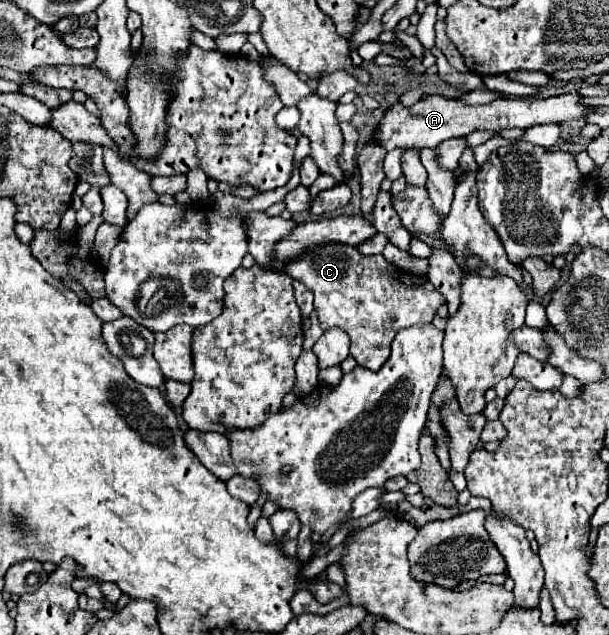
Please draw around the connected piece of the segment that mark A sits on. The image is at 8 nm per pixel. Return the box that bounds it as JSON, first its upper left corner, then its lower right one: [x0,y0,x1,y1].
[372,91,588,151]

